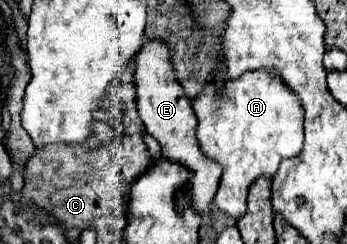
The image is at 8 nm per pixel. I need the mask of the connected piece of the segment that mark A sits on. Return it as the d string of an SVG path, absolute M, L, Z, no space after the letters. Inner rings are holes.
M267 70L245 72L239 78L225 76L223 88L217 88L215 82L211 80L203 88L203 92L191 102L191 106L199 120L197 138L199 138L201 150L223 166L221 184L219 184L213 204L219 210L223 210L227 216L239 218L247 208L247 190L251 182L261 174L275 176L281 160L299 156L299 152L303 150L303 106L299 98L283 84L283 80L277 74L267 72Z

